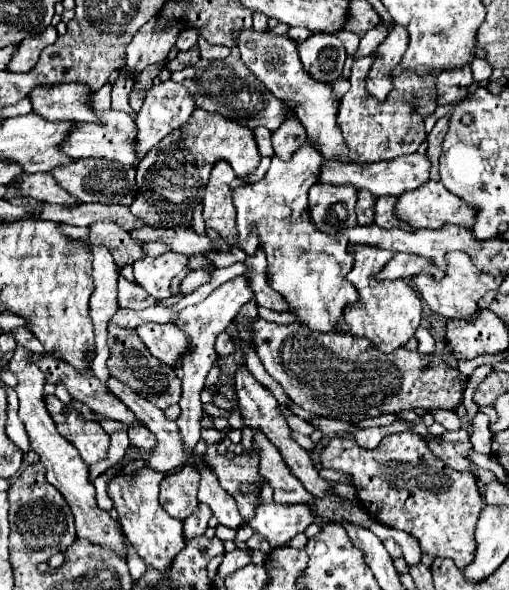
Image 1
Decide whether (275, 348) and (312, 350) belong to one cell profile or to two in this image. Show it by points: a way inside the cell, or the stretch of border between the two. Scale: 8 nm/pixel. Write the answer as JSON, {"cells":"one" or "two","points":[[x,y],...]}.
{"cells":"one","points":[[275,347],[283,333]]}

